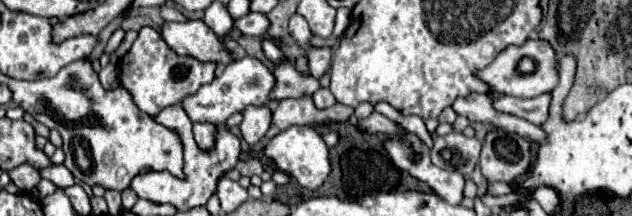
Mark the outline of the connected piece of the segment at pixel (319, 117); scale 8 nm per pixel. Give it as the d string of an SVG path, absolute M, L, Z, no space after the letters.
M309 96L299 98L299 100L281 100L277 110L273 112L271 128L267 130L267 138L273 138L281 130L289 126L321 126L321 124L331 124L331 122L347 122L349 116L353 114L351 106L335 104L331 108L319 110Z

